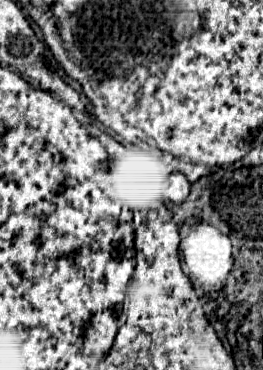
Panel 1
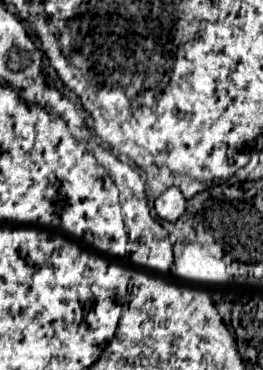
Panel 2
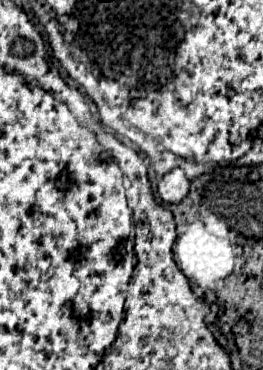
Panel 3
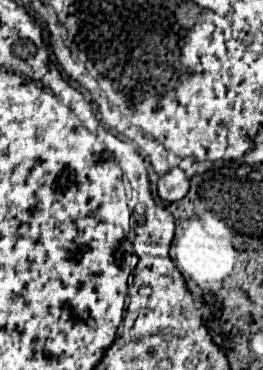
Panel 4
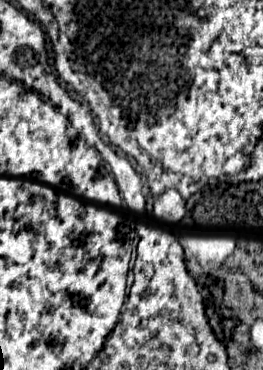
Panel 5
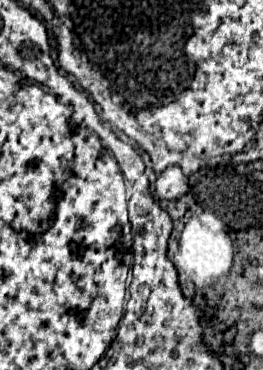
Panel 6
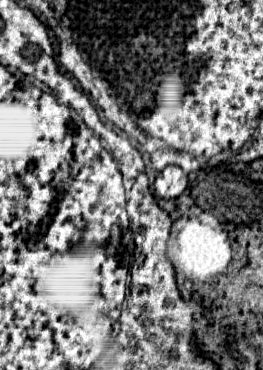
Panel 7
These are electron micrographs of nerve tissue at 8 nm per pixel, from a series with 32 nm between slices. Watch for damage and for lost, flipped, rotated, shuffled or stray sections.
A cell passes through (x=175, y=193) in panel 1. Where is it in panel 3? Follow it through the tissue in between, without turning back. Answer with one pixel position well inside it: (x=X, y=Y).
(x=174, y=188)

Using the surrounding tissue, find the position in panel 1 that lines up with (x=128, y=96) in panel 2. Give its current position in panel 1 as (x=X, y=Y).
(x=130, y=87)

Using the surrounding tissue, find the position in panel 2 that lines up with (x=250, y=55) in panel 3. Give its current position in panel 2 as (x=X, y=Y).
(x=247, y=67)

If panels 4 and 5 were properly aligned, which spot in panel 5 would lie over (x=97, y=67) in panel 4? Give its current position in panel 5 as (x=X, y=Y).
(x=96, y=77)

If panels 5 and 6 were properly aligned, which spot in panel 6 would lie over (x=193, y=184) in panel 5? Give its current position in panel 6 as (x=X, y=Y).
(x=196, y=163)

